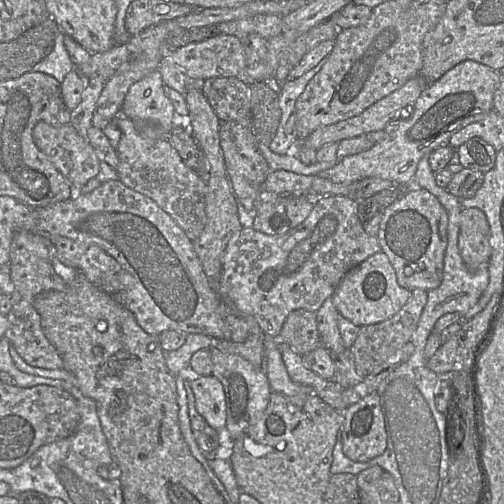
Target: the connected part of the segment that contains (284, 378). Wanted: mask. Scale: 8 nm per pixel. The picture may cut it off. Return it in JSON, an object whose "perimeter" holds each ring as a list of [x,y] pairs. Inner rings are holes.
{"perimeter":[[[266,334],[264,341],[263,370],[267,375],[272,392],[287,396],[314,394],[309,388],[291,380],[283,362],[279,339],[267,337]]]}

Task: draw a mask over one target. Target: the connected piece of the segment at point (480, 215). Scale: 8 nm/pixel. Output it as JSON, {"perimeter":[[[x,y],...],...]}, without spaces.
{"perimeter":[[[464,208],[462,210],[458,248],[469,270],[477,270],[481,264],[489,263],[492,253],[490,235],[487,217],[480,209]]]}

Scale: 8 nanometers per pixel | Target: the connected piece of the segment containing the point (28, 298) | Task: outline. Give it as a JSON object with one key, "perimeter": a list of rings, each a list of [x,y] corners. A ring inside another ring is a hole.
{"perimeter":[[[19,231],[14,235],[7,265],[14,290],[10,296],[12,307],[7,315],[8,328],[4,337],[27,364],[44,369],[59,369],[63,366],[60,354],[42,331],[40,315],[34,307],[34,300],[38,294],[66,288],[67,283],[56,272],[57,262],[60,261],[56,248],[47,237],[29,231]]]}

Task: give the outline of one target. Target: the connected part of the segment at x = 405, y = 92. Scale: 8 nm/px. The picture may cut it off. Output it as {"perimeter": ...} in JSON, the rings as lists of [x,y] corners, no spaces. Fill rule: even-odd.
{"perimeter":[[[417,75],[416,77],[413,77],[407,81],[406,84],[401,86],[393,93],[375,102],[360,115],[320,128],[317,131],[311,133],[305,140],[298,141],[302,141],[302,146],[304,147],[319,150],[321,147],[334,142],[339,143],[342,140],[355,138],[365,135],[369,132],[384,130],[391,120],[395,118],[402,118],[402,113],[412,108],[415,101],[428,87],[428,85],[429,84],[427,84],[426,80],[421,75]]]}

